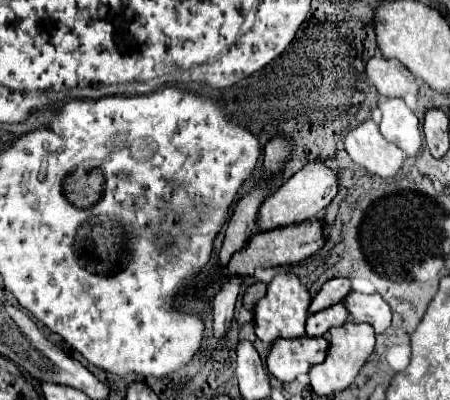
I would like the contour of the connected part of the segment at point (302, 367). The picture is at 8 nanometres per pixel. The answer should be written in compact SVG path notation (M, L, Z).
M325 338L277 340L267 356L269 372L281 382L291 382L299 374L307 374L315 364L325 360L329 342Z

